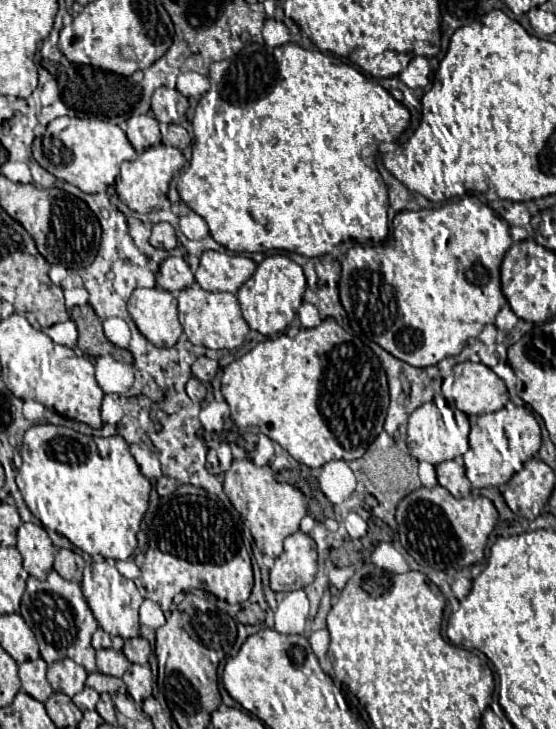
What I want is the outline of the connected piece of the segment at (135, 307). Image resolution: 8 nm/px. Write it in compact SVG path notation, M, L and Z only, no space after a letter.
M136 288L128 298L128 312L136 328L154 346L174 346L182 334L176 298L160 288Z

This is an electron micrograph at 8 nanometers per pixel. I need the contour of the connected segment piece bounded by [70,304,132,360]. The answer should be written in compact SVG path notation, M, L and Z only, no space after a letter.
M88 304L74 306L70 314L72 314L72 320L76 322L78 334L80 334L78 336L78 348L86 356L98 358L98 356L110 354L110 356L114 356L118 360L132 360L126 350L120 350L112 342L108 342L108 338L102 332L102 322L98 320L96 312Z

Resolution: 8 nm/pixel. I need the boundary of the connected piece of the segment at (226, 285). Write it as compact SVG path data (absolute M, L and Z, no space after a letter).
M206 250L200 258L196 282L208 292L236 294L238 288L254 274L254 270L256 264L242 254Z

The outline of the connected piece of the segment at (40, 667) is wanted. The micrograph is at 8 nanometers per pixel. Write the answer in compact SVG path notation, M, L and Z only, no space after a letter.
M42 658L20 664L20 680L22 680L24 692L28 692L32 698L40 702L46 702L52 694L52 686L46 680L46 670L48 670L48 664Z

